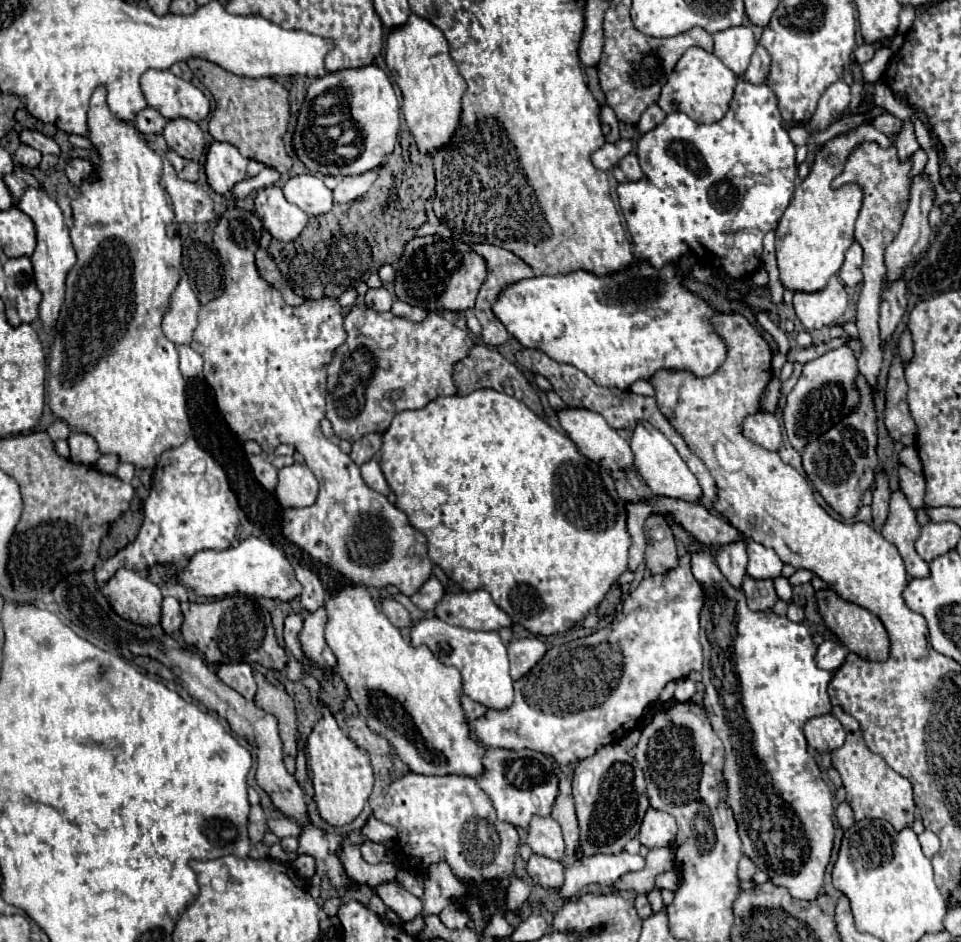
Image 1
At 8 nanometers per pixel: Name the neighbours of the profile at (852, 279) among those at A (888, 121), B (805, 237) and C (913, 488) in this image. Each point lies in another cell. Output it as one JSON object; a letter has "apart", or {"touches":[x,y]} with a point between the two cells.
{"A":"apart","B":{"touches":[844,256]},"C":"apart"}

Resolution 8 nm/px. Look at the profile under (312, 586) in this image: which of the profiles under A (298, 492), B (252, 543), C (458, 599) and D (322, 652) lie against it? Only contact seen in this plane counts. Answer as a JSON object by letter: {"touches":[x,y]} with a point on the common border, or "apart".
{"A":"apart","B":{"touches":[297,580]},"C":"apart","D":{"touches":[314,610]}}

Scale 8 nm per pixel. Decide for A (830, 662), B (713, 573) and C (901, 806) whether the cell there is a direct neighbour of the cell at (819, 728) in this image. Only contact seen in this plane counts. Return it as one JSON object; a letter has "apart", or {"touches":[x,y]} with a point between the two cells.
{"A":"apart","B":{"touches":[803,727]},"C":{"touches":[843,730]}}

